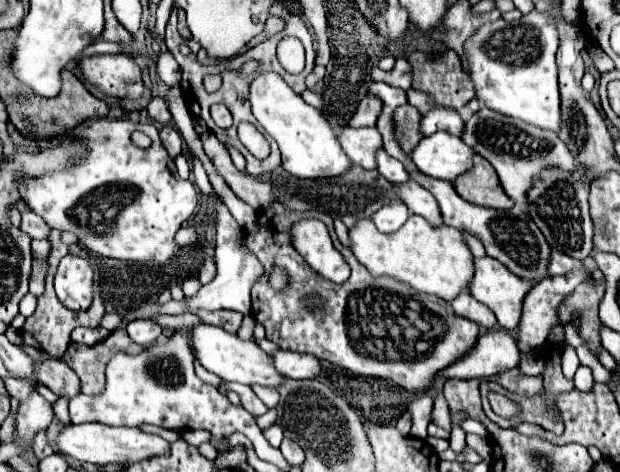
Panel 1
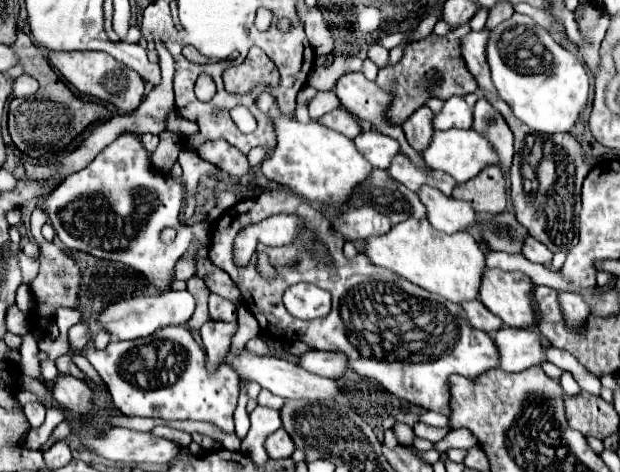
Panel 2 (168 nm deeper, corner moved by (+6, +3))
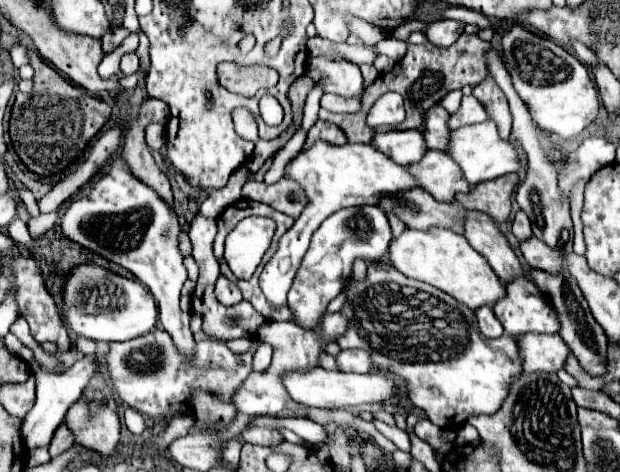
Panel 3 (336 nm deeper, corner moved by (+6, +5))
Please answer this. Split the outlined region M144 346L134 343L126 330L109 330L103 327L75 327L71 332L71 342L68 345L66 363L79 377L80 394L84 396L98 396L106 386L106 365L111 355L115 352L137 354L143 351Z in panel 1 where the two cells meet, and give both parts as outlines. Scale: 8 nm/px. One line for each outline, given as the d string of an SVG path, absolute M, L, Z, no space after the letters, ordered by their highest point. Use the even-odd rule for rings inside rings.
M75 327L71 332L71 342L82 345L97 345L100 341L104 341L109 336L110 332L103 327Z
M114 330L107 339L97 345L82 345L70 342L67 348L66 363L79 377L80 394L98 396L106 386L106 365L115 352L137 354L144 346L134 343L126 330Z

